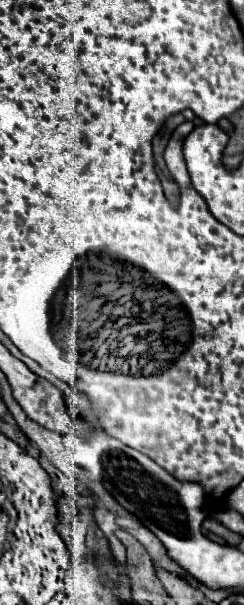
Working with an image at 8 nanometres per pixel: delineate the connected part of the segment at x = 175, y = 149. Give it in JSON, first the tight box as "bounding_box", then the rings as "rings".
{"bounding_box":[164,121,194,189],"rings":[[[184,121],[182,125],[178,125],[168,141],[168,147],[164,151],[164,159],[166,159],[166,165],[168,165],[168,171],[170,175],[174,177],[174,181],[182,187],[182,189],[188,189],[192,187],[190,183],[190,175],[188,175],[188,169],[186,169],[186,161],[184,161],[184,155],[182,155],[182,141],[184,137],[194,129],[194,123],[190,121]]]}

